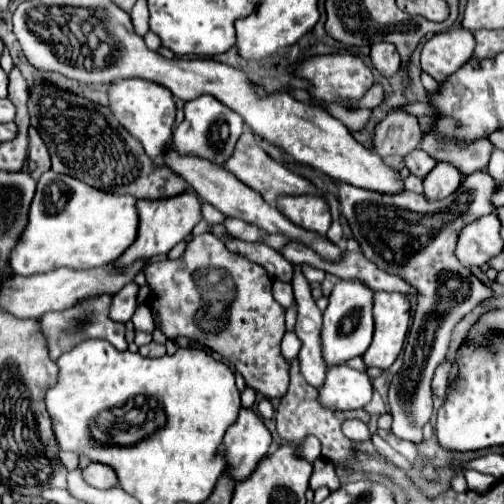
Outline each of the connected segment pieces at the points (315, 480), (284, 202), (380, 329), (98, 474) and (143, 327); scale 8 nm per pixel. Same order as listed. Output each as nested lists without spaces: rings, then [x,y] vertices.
[[[316,459],[314,463],[314,473],[310,477],[310,489],[316,491],[318,487],[328,487],[330,491],[334,491],[336,487],[340,487],[336,469],[332,467],[332,463],[324,461],[324,459]]]
[[[300,195],[300,197],[278,197],[276,207],[298,227],[326,235],[332,217],[322,197]]]
[[[374,293],[376,331],[364,353],[368,367],[388,369],[402,351],[410,327],[410,299],[400,293]]]
[[[90,463],[84,469],[84,479],[96,489],[110,489],[118,485],[118,475],[110,465],[104,463]]]
[[[142,303],[142,305],[136,309],[136,313],[134,313],[134,317],[132,317],[132,323],[134,323],[136,329],[140,329],[140,331],[150,331],[150,333],[152,333],[152,329],[154,329],[154,319],[152,319],[152,311],[150,311],[148,303]]]

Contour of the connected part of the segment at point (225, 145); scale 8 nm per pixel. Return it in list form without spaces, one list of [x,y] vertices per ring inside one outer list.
[[[200,95],[198,99],[192,99],[186,103],[184,121],[172,133],[172,149],[180,157],[188,157],[188,155],[202,157],[218,167],[224,167],[226,161],[234,153],[236,141],[242,135],[242,127],[244,127],[244,123],[242,123],[240,115],[236,115],[232,109],[218,103],[216,97]]]

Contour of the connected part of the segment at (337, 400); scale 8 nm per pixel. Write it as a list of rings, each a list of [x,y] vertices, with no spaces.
[[[348,365],[330,367],[324,385],[318,387],[318,403],[332,411],[352,411],[372,399],[372,383],[366,373]]]

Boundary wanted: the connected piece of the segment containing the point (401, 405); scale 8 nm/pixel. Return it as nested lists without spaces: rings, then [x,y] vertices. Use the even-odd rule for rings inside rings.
[[[472,173],[462,181],[456,193],[436,203],[428,203],[424,195],[410,191],[378,193],[340,181],[332,181],[332,185],[338,189],[342,213],[364,257],[378,269],[404,279],[416,289],[416,309],[404,349],[404,367],[394,375],[388,399],[394,417],[392,433],[400,439],[422,443],[422,427],[432,415],[430,381],[434,369],[448,355],[454,327],[466,313],[490,297],[490,289],[456,259],[456,239],[462,227],[476,221],[480,215],[496,211],[492,195],[498,191],[498,183],[490,173]]]

